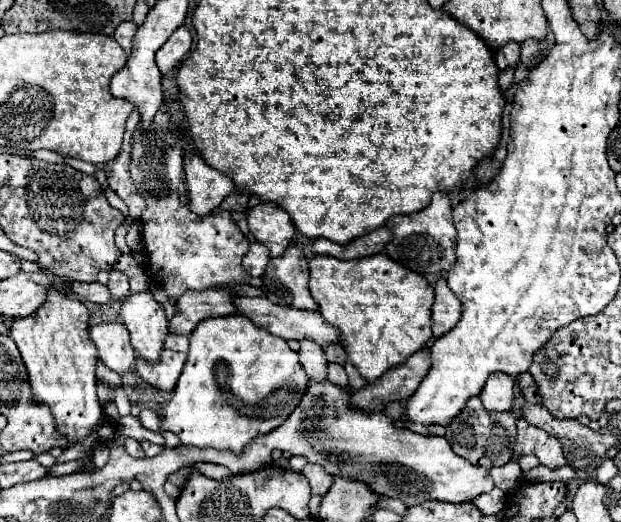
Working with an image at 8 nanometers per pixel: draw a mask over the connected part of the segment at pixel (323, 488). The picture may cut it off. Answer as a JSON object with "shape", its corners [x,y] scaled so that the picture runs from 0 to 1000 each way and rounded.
{"shape":[[[494,889],[488,908],[494,912],[498,920],[498,931],[501,931],[501,946],[510,946],[510,950],[523,950],[533,931],[536,931],[536,912],[530,912],[520,897],[510,897],[507,889]]]}

